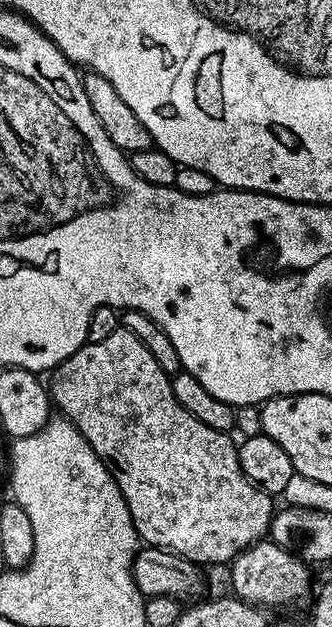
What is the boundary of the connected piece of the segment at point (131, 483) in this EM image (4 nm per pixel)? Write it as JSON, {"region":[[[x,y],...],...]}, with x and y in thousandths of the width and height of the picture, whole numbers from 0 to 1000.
{"region":[[[346,522],[322,537],[307,537],[298,544],[283,542],[262,542],[259,549],[244,550],[226,563],[205,566],[205,573],[193,573],[193,579],[181,579],[160,589],[148,596],[145,625],[172,657],[178,652],[187,657],[178,660],[235,683],[241,694],[253,694],[253,700],[277,713],[277,719],[289,719],[289,726],[307,734],[313,745],[325,745],[349,777],[361,777],[361,789],[373,789],[373,802],[386,802],[386,815],[398,821],[398,834],[410,841],[419,858],[443,871],[539,882],[542,887],[560,888],[599,904],[669,900],[678,903],[702,895],[720,882],[732,882],[750,869],[768,869],[774,863],[792,861],[813,848],[813,831],[831,817],[828,794],[789,780],[774,780],[741,762],[723,745],[717,710],[711,703],[702,703],[702,695],[693,691],[666,691],[627,681],[627,675],[602,675],[602,668],[590,668],[590,662],[578,662],[566,656],[554,656],[554,649],[542,649],[524,628],[515,596],[494,593],[482,579],[470,579],[470,573],[458,573],[446,553],[434,553],[434,547],[422,547],[422,541],[410,541],[410,534],[398,534],[398,528]]]}

